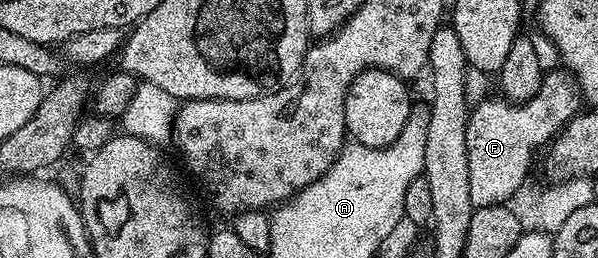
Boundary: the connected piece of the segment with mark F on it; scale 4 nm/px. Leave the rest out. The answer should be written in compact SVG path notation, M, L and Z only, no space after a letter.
M563 68L547 71L542 88L530 100L513 104L503 97L495 97L477 106L475 103L466 124L466 160L470 160L473 207L505 205L508 197L527 180L536 149L551 143L582 106L576 79Z

